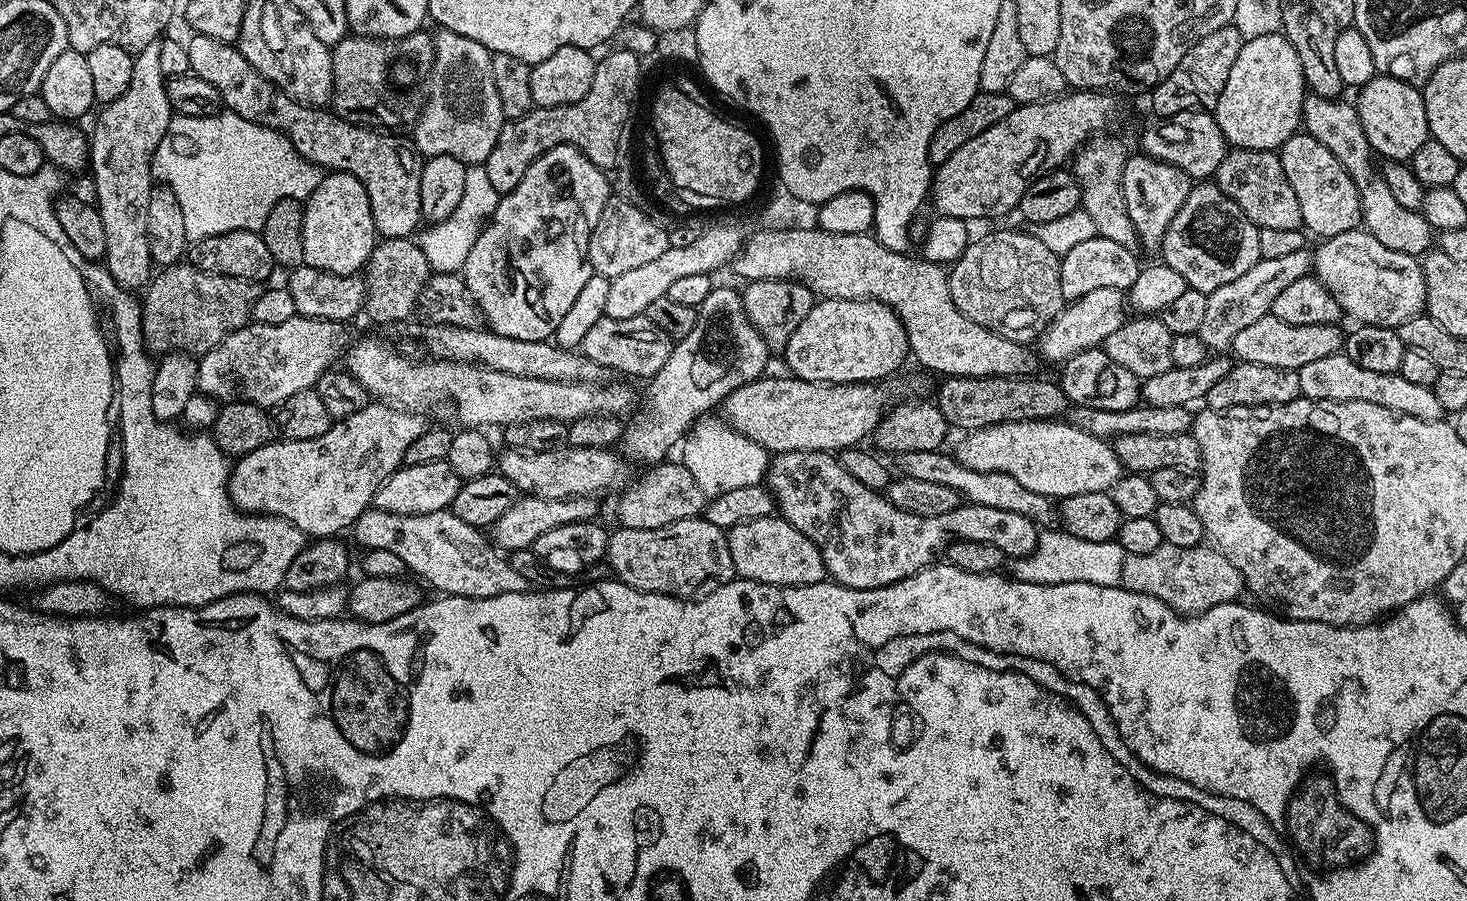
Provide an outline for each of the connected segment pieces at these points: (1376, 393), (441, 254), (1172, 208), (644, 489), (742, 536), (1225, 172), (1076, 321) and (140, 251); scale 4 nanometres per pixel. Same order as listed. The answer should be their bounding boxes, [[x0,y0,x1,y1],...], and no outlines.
[[1298,354,1445,420],[419,166,502,274],[1122,154,1194,249],[616,462,706,530],[727,514,826,588],[1214,148,1303,230],[1038,288,1126,362],[90,43,174,290]]

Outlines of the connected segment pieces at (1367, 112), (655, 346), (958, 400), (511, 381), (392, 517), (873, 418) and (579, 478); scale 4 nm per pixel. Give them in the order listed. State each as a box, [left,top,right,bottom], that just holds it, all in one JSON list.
[[1354,74,1430,161],[582,314,674,378],[936,376,1069,432],[346,340,632,430],[355,506,530,600],[722,376,886,454],[498,446,629,500]]

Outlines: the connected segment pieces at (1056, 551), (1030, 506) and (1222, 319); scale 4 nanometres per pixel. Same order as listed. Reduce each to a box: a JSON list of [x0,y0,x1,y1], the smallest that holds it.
[[1022,530,1126,586],[899,450,1058,526],[1199,247,1313,354]]

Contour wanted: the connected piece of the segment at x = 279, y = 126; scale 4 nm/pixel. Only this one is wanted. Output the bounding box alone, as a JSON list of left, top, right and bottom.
[186,34,422,239]

